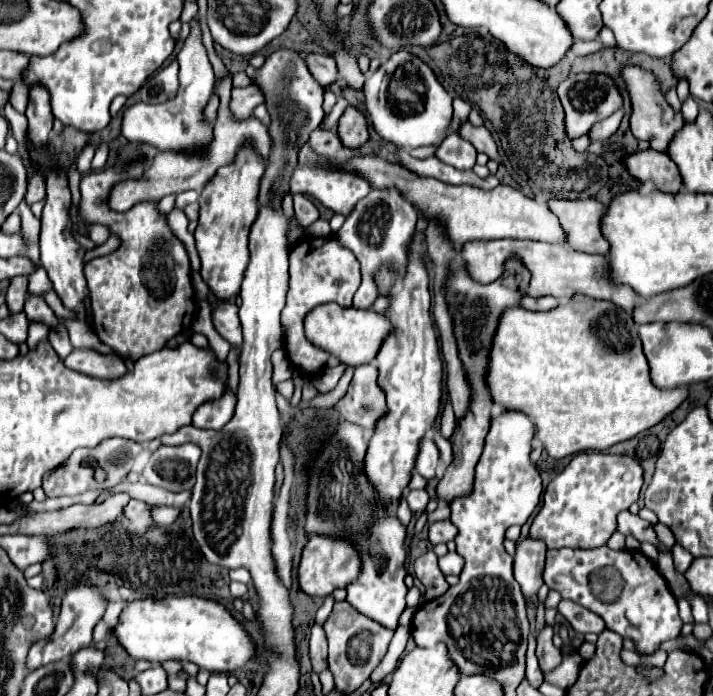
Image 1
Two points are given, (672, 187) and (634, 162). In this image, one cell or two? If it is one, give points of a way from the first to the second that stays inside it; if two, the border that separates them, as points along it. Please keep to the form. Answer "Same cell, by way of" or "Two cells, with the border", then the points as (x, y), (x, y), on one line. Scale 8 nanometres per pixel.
Same cell, by way of (654, 172)

